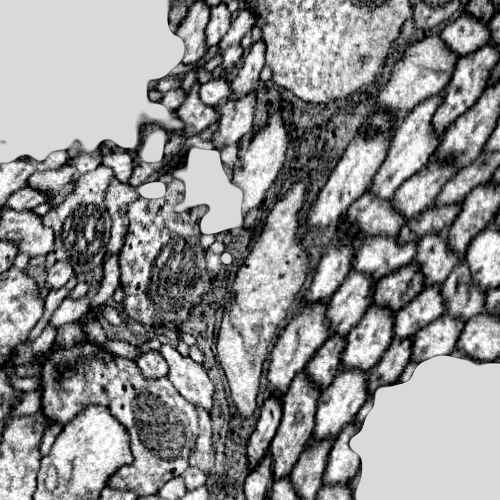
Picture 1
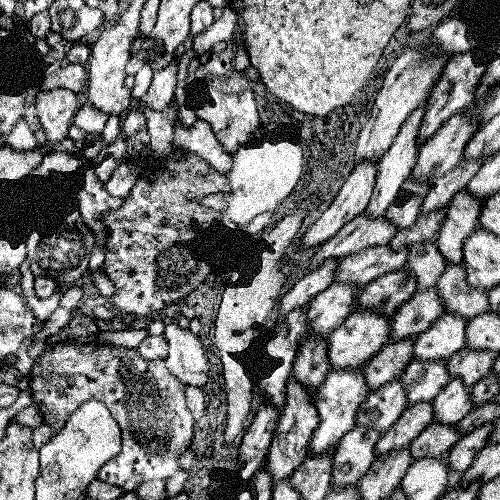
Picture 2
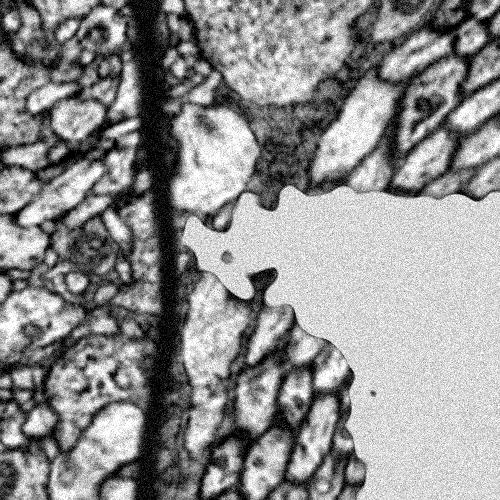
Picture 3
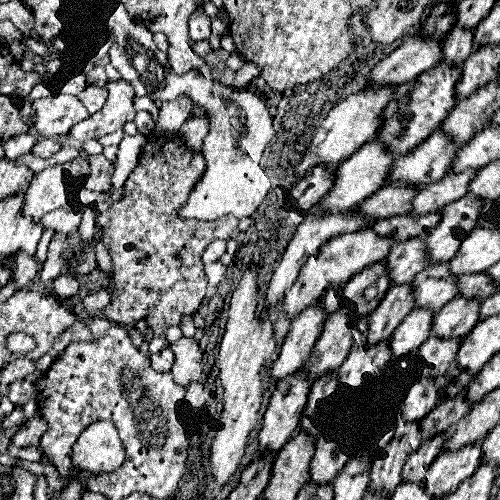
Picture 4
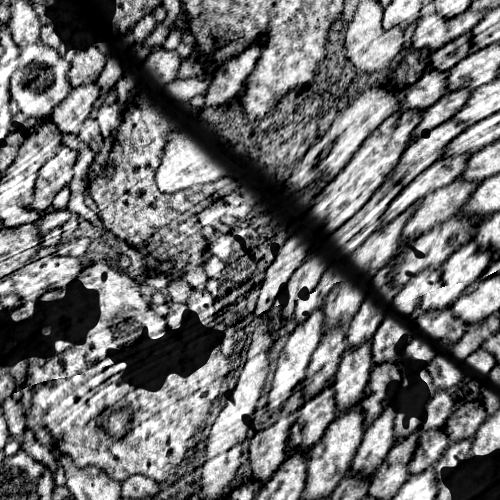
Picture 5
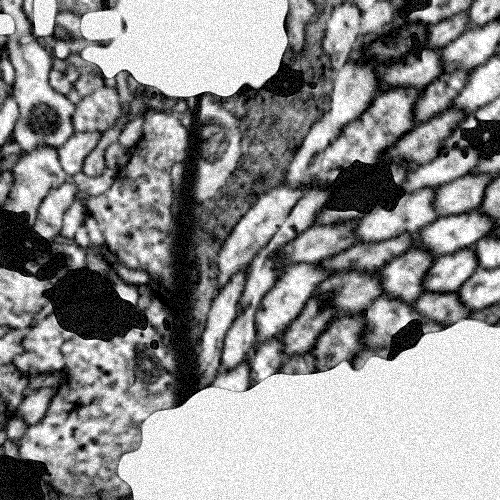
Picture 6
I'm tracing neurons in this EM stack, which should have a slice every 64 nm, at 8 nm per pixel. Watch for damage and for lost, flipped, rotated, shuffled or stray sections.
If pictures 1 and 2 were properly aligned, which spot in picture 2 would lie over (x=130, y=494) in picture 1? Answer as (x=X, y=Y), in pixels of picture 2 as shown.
(x=121, y=489)

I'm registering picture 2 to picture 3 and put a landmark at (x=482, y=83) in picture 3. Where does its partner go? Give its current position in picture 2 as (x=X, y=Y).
(x=495, y=82)

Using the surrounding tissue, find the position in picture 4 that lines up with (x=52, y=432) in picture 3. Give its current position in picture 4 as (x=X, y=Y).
(x=46, y=443)

